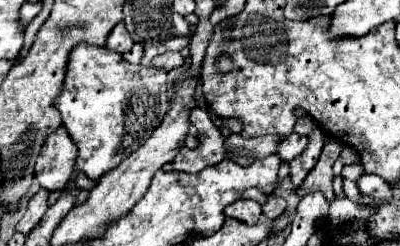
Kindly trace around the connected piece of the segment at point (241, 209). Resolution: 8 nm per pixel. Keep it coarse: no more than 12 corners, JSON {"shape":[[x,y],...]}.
{"shape":[[251,199],[231,203],[225,215],[255,225],[261,205]]}

